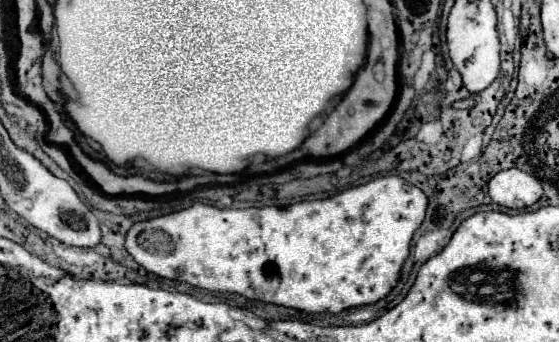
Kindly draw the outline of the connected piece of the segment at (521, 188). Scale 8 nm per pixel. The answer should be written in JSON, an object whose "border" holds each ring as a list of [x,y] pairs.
{"border":[[[505,169],[489,181],[489,197],[503,207],[525,209],[543,197],[543,187],[521,169]]]}

